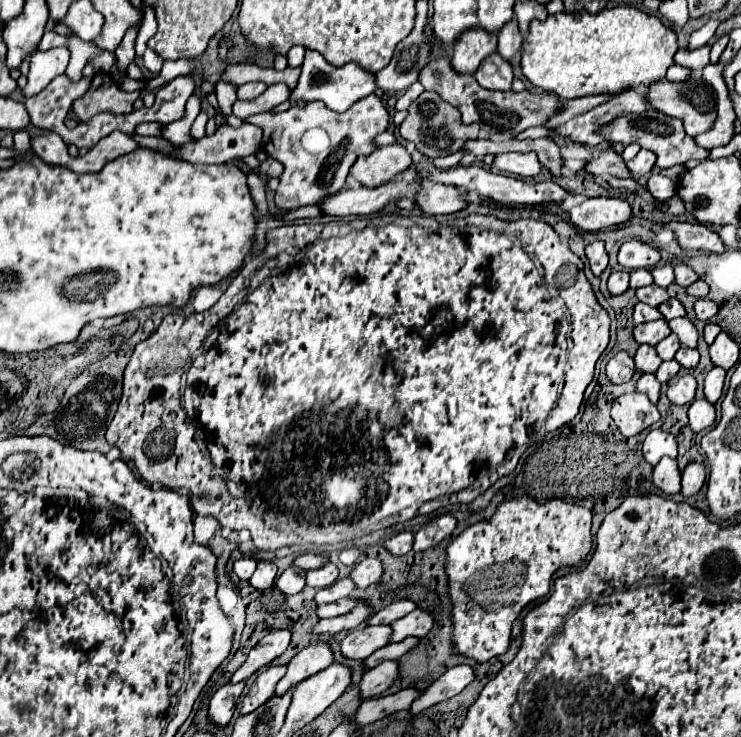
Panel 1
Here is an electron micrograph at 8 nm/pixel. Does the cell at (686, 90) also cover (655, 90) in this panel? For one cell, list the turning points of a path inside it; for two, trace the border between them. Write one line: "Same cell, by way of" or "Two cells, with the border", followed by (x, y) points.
Same cell, by way of (671, 89)

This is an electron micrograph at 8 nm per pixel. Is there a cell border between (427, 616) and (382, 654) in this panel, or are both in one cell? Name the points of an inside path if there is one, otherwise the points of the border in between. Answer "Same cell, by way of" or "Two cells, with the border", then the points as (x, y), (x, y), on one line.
Two cells, with the border (390, 642), (399, 642), (403, 639), (406, 639), (407, 637), (412, 636), (421, 638)

